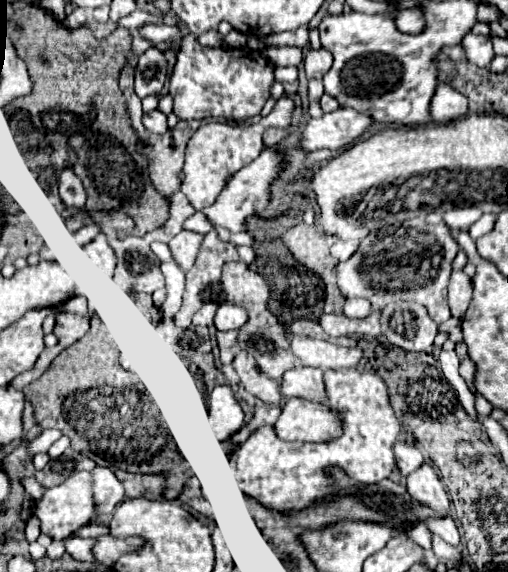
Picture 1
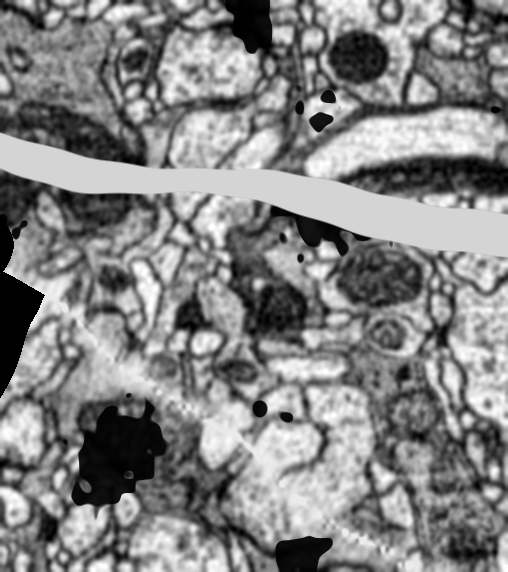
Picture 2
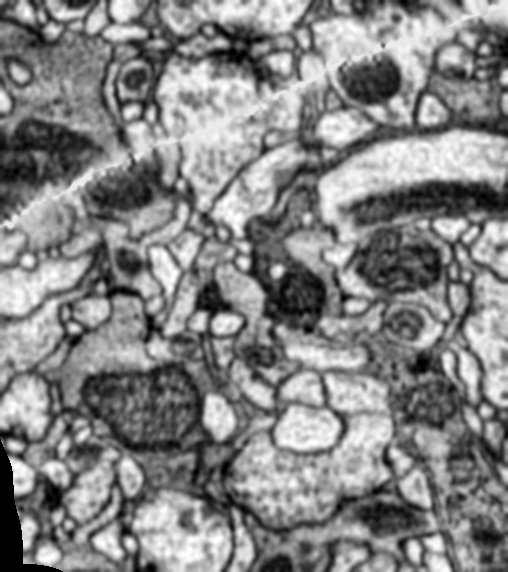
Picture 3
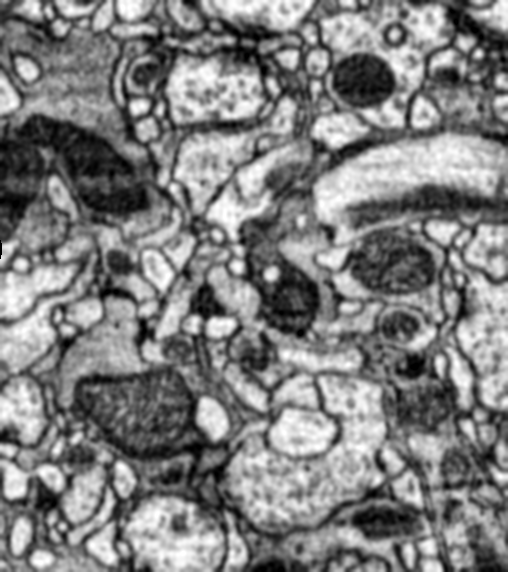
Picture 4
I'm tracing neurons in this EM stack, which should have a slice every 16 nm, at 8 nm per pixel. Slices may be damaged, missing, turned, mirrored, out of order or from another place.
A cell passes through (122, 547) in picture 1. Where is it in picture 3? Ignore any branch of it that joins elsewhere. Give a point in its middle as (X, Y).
(128, 541)

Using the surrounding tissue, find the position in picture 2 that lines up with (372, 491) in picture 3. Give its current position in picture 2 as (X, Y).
(353, 509)

